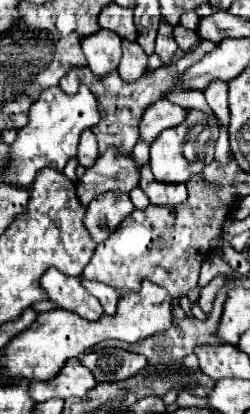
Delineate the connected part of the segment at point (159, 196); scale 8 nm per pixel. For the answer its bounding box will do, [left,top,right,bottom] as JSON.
[139,165,187,205]

